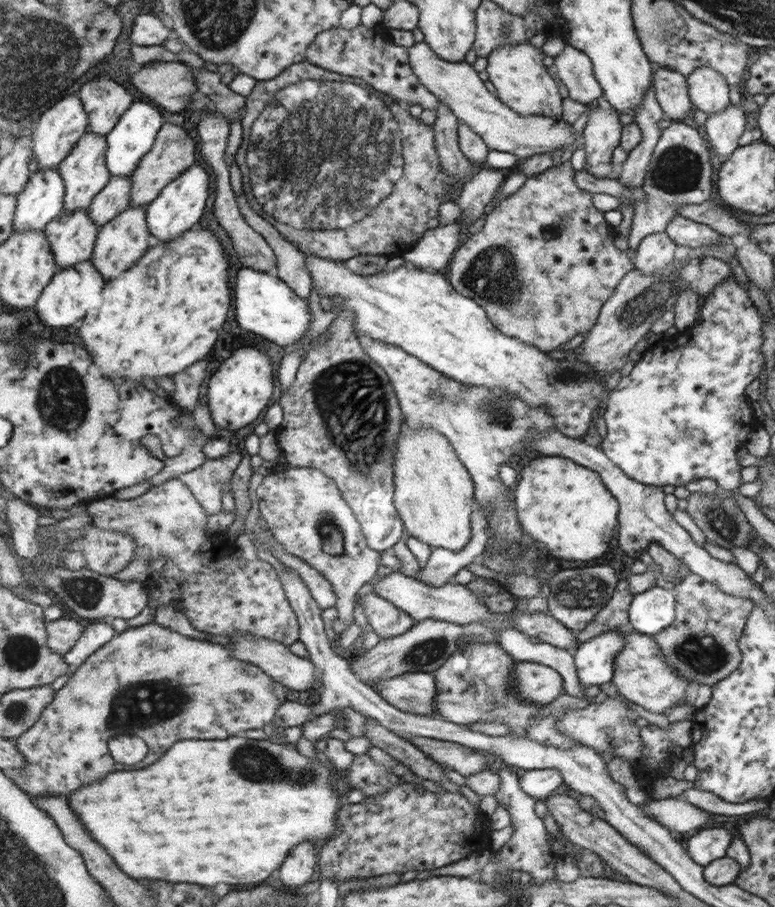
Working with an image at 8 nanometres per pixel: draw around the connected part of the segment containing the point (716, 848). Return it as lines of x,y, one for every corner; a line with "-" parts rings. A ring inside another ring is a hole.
707,827
699,829
696,834
687,840
686,854
692,861
704,867
712,860
727,856
729,844
733,836
721,827

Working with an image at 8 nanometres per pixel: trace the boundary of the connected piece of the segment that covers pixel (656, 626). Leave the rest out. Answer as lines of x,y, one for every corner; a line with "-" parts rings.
654,586
634,594
627,616
637,632
650,637
657,634
674,621
674,591

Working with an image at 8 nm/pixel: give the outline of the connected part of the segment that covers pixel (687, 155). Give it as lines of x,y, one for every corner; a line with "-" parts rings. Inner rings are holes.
680,121
672,122
660,131
648,171
642,180
642,189
646,197
633,204
634,215
627,238
629,249
635,249
645,235
664,232
668,220
677,215
678,206
699,204
711,196
711,162
705,140
699,132

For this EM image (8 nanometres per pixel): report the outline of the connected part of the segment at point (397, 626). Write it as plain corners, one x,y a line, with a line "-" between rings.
373,592
361,596
356,604
362,608
372,631
381,639
403,634
415,623
406,612

